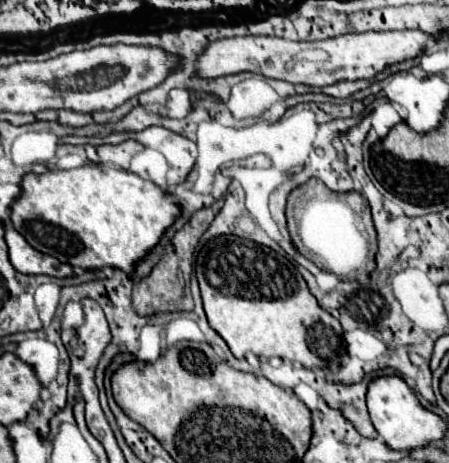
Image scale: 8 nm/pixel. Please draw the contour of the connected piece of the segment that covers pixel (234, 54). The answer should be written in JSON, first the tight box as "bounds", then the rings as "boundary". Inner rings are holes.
{"bounds":[198,30,432,86],"boundary":[[[420,30],[402,32],[364,32],[364,34],[344,34],[318,42],[292,42],[272,36],[242,36],[212,42],[200,56],[198,74],[204,78],[218,78],[238,72],[256,72],[266,78],[278,78],[292,84],[308,86],[328,86],[338,80],[358,80],[372,78],[394,62],[402,62],[420,54],[424,44],[432,36]]]}

